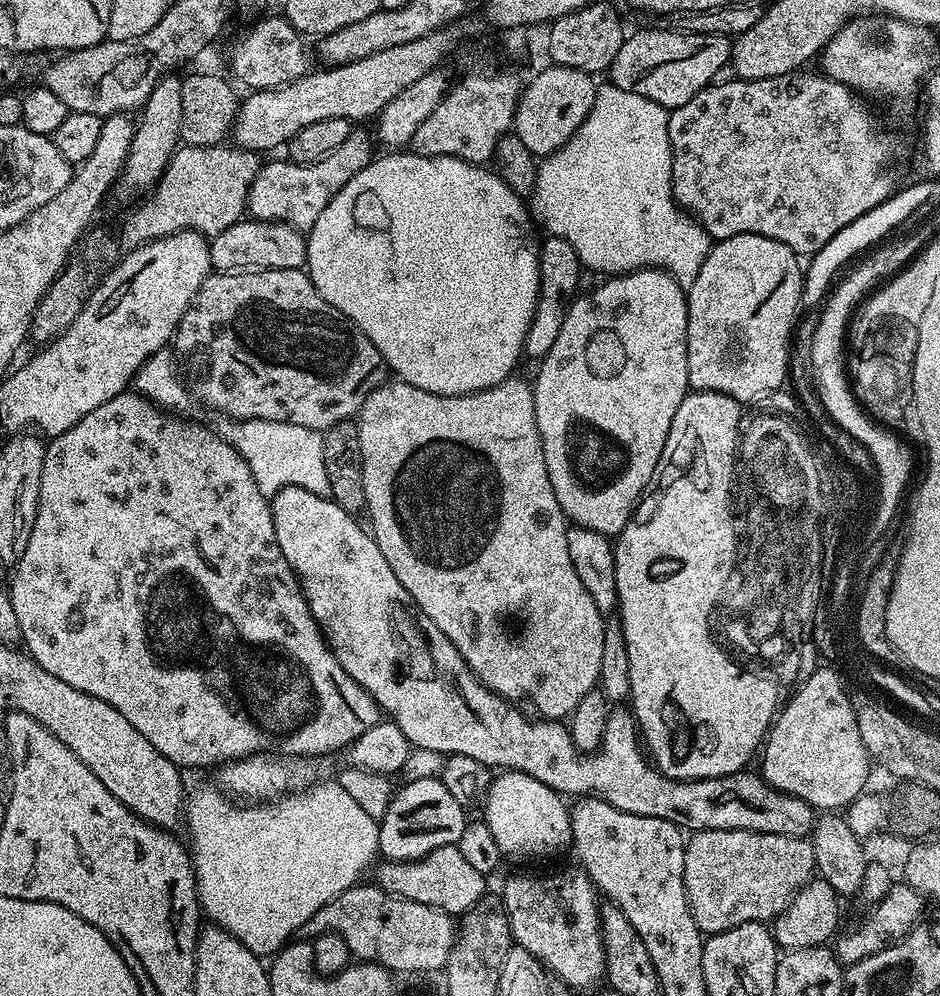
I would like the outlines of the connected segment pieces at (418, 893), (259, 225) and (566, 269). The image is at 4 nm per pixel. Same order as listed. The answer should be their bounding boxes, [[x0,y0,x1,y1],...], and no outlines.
[[375,845,485,918],[208,218,308,272],[523,235,582,358]]

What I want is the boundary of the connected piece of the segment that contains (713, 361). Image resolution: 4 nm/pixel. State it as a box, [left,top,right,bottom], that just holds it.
[686,234,802,406]

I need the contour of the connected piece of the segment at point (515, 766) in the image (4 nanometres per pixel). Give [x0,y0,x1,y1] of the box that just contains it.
[270,486,818,837]

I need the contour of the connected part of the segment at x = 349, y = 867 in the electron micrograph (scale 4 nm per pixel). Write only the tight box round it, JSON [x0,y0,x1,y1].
[186,778,380,958]

